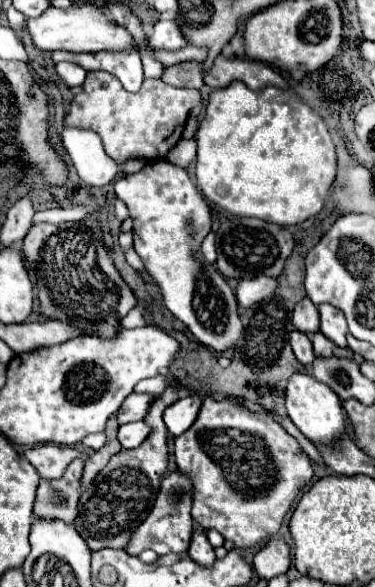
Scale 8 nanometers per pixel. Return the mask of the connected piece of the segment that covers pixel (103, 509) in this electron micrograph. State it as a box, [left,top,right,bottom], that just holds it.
[74,388,178,550]

